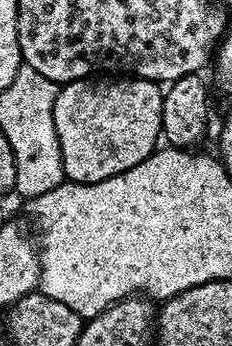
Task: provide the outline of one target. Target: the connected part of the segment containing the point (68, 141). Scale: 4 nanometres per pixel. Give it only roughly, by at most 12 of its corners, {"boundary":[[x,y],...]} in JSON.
{"boundary":[[61,84],[67,180],[104,181],[162,135],[159,84]]}

